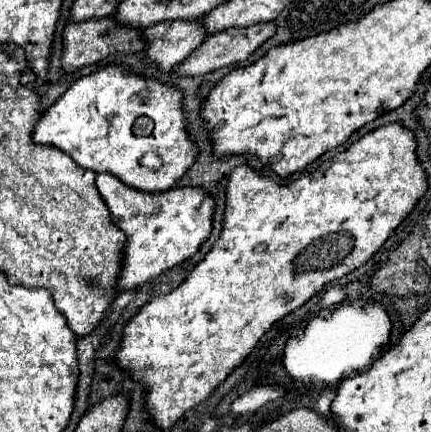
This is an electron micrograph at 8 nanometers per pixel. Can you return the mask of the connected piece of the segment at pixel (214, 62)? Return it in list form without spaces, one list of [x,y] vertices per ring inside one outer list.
[[[260,22],[254,26],[246,26],[246,28],[228,28],[224,32],[216,32],[212,36],[208,36],[204,40],[204,44],[200,48],[196,48],[196,52],[192,52],[192,56],[188,56],[188,60],[184,60],[180,66],[174,68],[174,72],[178,76],[200,76],[200,74],[208,74],[214,70],[220,70],[224,66],[236,64],[236,62],[244,62],[256,48],[260,48],[266,40],[272,38],[272,34],[276,34],[278,24],[272,22]]]

